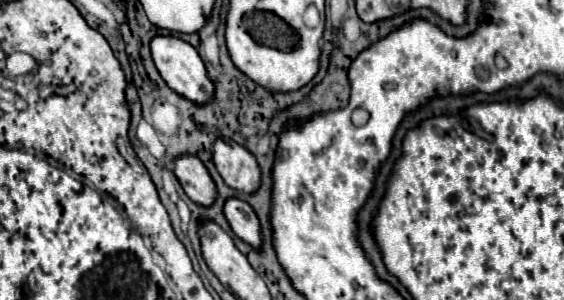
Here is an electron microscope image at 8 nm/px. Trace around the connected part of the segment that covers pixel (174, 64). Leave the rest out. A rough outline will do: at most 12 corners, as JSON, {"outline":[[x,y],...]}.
{"outline":[[174,36],[150,40],[162,80],[196,104],[214,84],[194,46]]}

